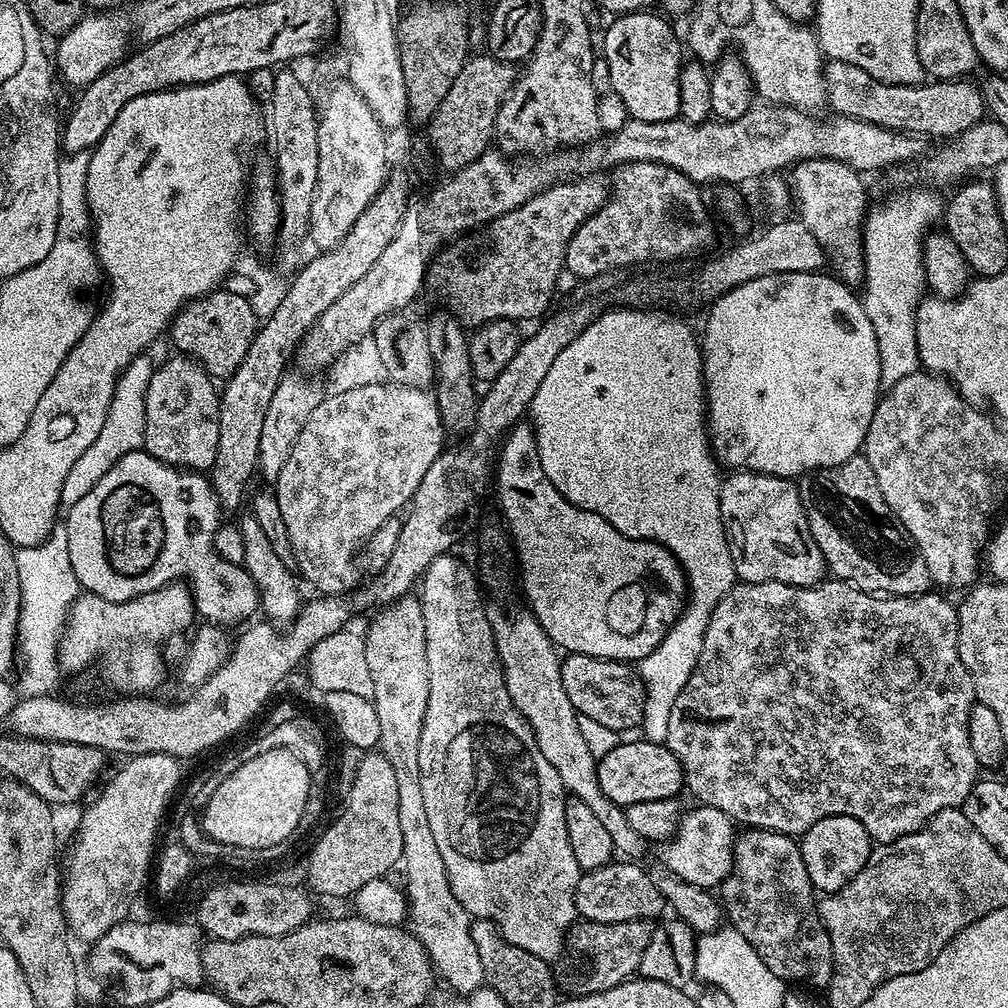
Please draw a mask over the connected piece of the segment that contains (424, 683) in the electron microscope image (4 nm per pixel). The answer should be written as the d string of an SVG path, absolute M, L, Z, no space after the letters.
M412 594L392 601L379 611L363 639L366 663L370 666L371 677L374 680L371 702L378 710L378 723L382 729L378 748L390 762L390 766L394 766L394 774L398 777L398 818L402 825L402 869L404 868L405 880L403 883L406 885L408 898L406 924L424 943L428 957L439 975L441 972L448 979L449 986L457 988L460 991L457 993L471 994L474 989L485 983L482 958L478 958L478 946L472 937L473 917L468 915L462 902L454 898L454 890L450 890L446 862L442 862L438 842L434 842L434 834L430 831L430 818L426 815L426 802L422 798L422 782L418 770L418 742L422 742L422 724L426 718L426 706L430 702L430 674L426 662L426 622L422 618L420 601Z

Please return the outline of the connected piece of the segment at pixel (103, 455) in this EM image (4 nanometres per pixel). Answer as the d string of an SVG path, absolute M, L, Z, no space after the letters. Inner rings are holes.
M144 354L133 356L131 362L124 367L120 379L116 381L108 416L102 422L98 438L86 450L86 454L82 454L78 462L74 462L70 484L71 487L76 487L75 498L83 498L85 494L90 494L90 490L98 486L98 478L102 478L102 474L106 474L106 470L110 470L110 466L114 466L118 458L143 449L146 430L146 386L150 386L150 378L154 371L154 364L146 357Z

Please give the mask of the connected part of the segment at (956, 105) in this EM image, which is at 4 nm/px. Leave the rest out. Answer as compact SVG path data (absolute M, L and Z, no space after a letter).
M841 60L827 61L824 68L827 105L837 115L858 118L896 131L923 136L955 138L985 119L986 106L979 87L968 80L930 80L918 84L886 84L862 67Z

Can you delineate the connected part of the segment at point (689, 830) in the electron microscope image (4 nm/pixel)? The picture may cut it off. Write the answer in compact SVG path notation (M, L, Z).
M700 804L683 813L679 819L679 827L674 835L663 845L663 867L669 868L682 882L690 882L699 888L715 889L732 872L732 845L734 843L734 822L722 810L711 808L708 804Z

